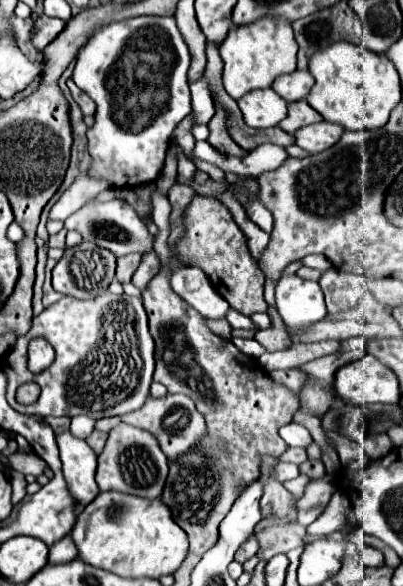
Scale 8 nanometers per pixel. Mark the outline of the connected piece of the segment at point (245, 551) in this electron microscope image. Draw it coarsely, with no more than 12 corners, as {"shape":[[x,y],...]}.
{"shape":[[252,536],[238,548],[236,558],[240,564],[258,552],[258,542]]}

